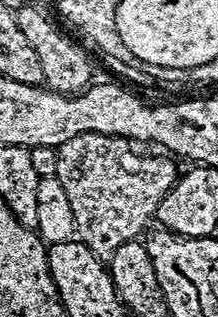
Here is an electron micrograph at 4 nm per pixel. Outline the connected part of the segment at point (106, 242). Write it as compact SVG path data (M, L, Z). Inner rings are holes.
M93 133L78 134L64 146L58 147L59 170L57 177L69 196L69 204L75 206L73 216L78 237L93 253L100 256L110 256L117 248L121 248L121 244L136 241L140 237L139 233L147 225L152 225L157 208L177 181L174 166L176 163L170 157L146 158L145 155L138 154L137 151L131 149L135 148L128 139ZM78 186L87 190L80 198L78 192L75 191Z

